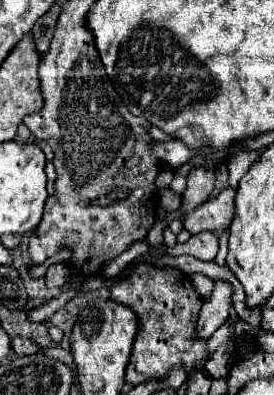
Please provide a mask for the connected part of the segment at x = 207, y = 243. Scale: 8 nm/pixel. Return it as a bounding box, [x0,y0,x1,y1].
[158,233,219,261]

